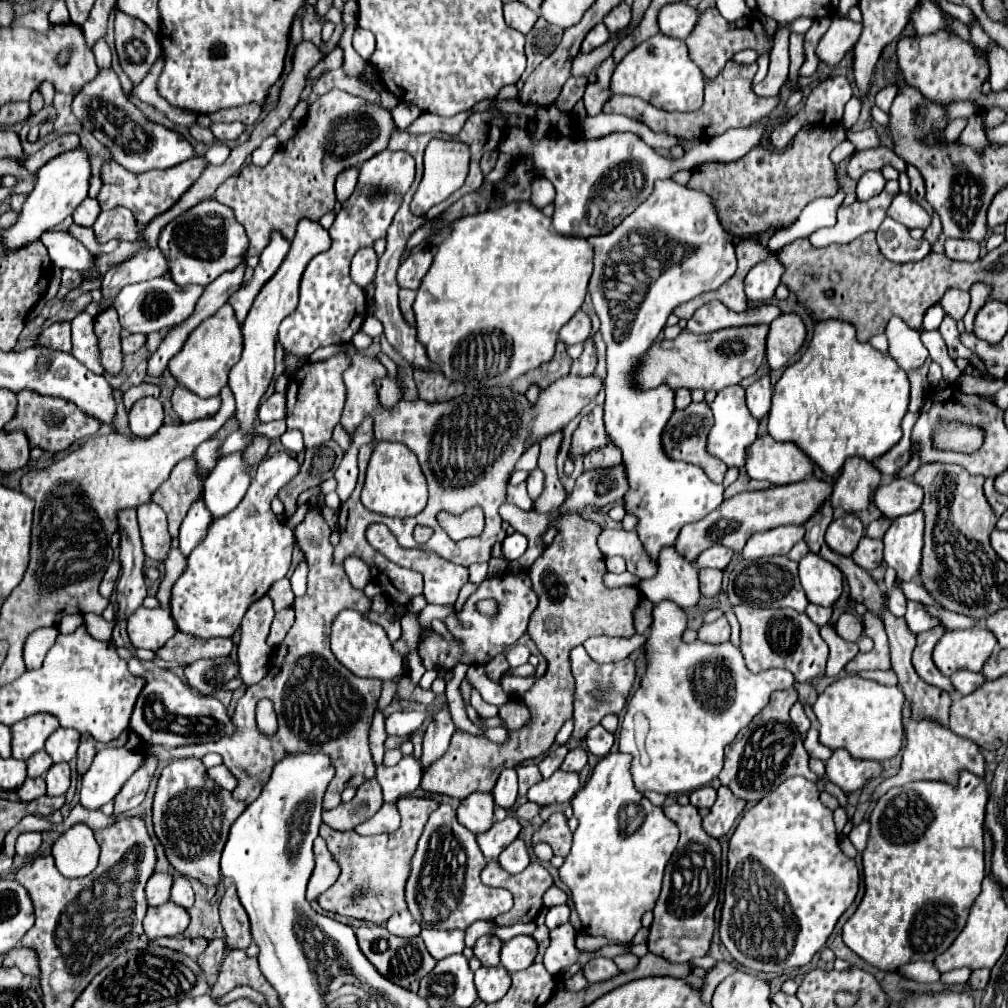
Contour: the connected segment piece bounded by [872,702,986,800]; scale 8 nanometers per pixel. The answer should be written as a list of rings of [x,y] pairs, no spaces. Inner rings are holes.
[[[908,702],[904,706],[904,720],[902,722],[904,722],[904,728],[906,728],[906,746],[904,746],[904,752],[902,752],[902,768],[896,776],[886,778],[882,784],[876,786],[872,800],[880,798],[882,794],[886,794],[894,786],[902,786],[902,784],[908,784],[908,782],[914,782],[914,780],[942,780],[946,784],[956,786],[958,776],[964,770],[968,770],[976,776],[982,776],[982,778],[986,776],[984,756],[972,740],[952,734],[952,730],[942,728],[938,722],[930,722],[930,720],[914,722],[910,718]]]

